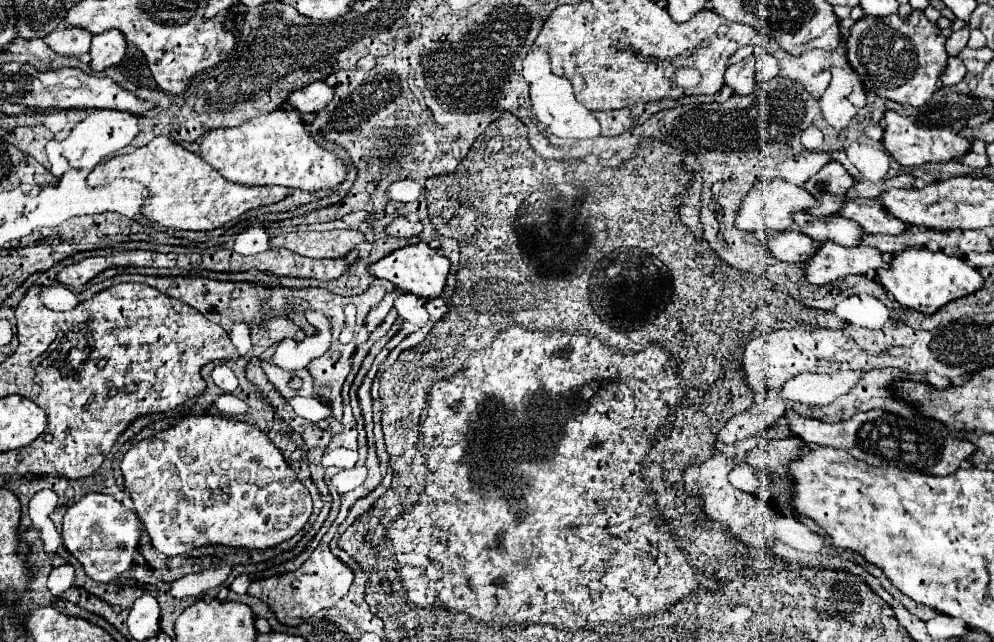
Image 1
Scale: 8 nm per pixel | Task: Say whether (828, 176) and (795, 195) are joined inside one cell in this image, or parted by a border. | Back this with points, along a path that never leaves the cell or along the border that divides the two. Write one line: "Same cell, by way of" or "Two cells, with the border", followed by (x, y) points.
Two cells, with the border (803, 186), (817, 200), (817, 206), (811, 207), (811, 209), (807, 209), (806, 211)

